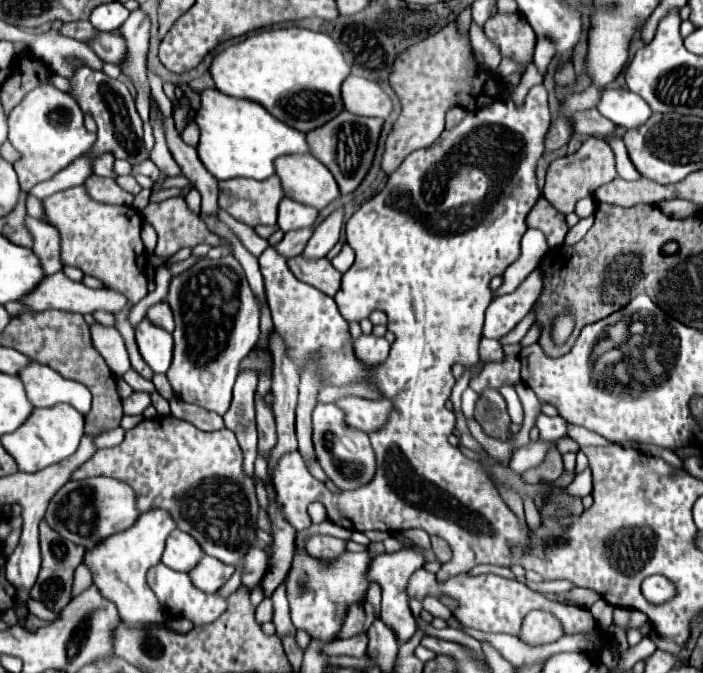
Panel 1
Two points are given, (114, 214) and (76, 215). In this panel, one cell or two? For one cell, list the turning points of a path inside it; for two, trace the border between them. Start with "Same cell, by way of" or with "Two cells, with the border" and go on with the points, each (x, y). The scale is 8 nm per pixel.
Same cell, by way of (92, 207)

